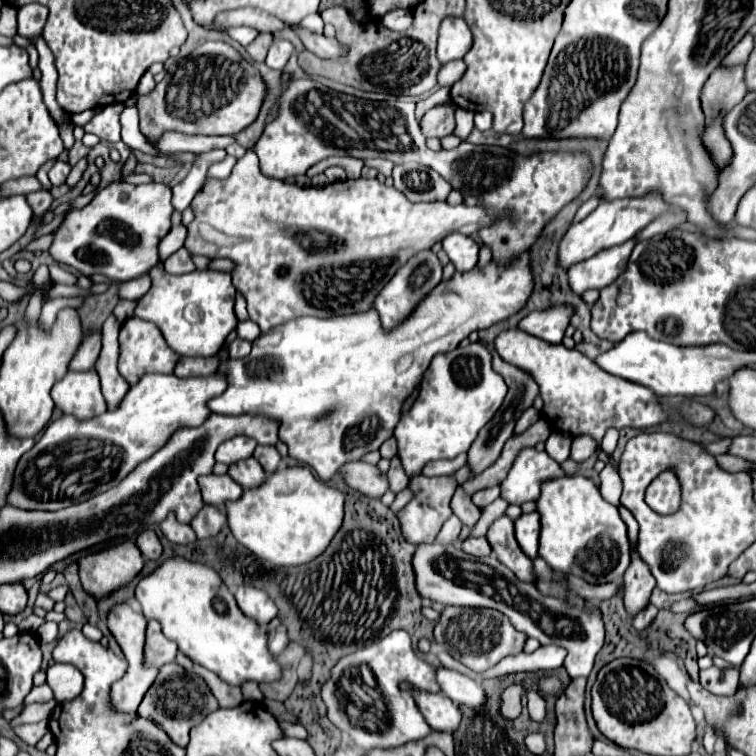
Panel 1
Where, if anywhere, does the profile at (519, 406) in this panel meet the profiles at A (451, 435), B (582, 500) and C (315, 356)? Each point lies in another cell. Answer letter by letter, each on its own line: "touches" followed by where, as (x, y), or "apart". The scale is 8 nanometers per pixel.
A: touches (502, 401)
B: apart
C: apart

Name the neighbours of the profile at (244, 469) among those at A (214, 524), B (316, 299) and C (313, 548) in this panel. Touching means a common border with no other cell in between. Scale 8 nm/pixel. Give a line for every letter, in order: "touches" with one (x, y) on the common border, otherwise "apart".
A: apart
B: apart
C: touches (256, 486)

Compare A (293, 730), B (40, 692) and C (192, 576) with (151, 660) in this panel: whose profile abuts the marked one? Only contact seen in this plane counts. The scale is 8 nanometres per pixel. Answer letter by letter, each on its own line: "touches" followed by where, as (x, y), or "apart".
A: apart
B: apart
C: touches (164, 634)

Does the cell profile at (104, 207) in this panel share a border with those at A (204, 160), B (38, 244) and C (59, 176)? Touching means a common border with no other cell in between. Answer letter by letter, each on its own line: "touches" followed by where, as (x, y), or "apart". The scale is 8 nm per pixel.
A: touches (171, 198)
B: touches (50, 243)
C: apart

